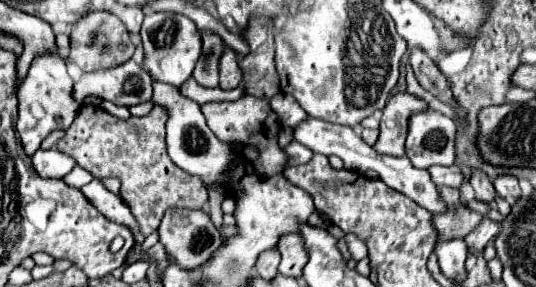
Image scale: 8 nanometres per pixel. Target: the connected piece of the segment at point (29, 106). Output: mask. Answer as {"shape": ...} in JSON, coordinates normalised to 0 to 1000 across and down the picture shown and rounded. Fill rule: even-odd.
{"shape":[[[80,188],[69,195],[50,251],[50,272],[35,300],[35,404],[32,404],[32,460],[39,474],[43,516],[54,544],[62,544],[76,495],[103,453],[125,453],[140,404],[147,397],[151,355],[136,334],[136,279],[125,258],[125,223],[110,188]]]}

